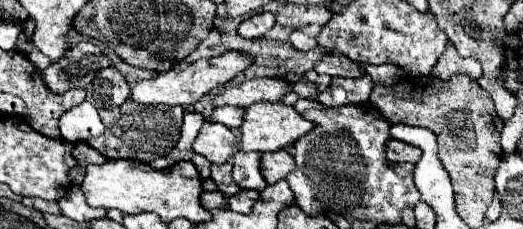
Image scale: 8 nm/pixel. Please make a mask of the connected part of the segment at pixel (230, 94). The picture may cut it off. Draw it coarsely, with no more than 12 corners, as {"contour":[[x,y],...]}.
{"contour":[[253,78],[217,94],[213,104],[249,108],[281,102],[285,78]]}

